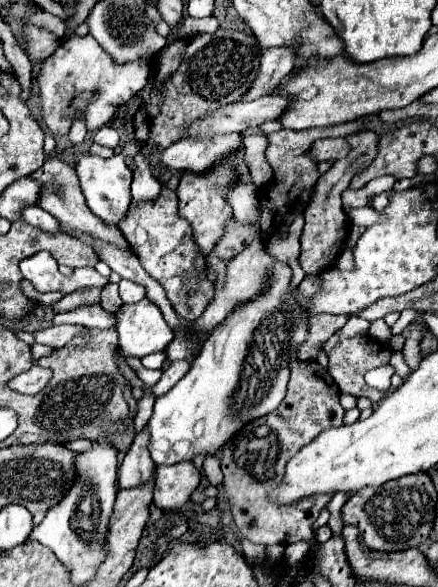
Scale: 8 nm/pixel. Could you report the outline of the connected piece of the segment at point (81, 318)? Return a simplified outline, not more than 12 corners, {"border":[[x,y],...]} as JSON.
{"border":[[100,305],[58,313],[52,325],[76,323],[94,329],[110,329],[114,315]]}

